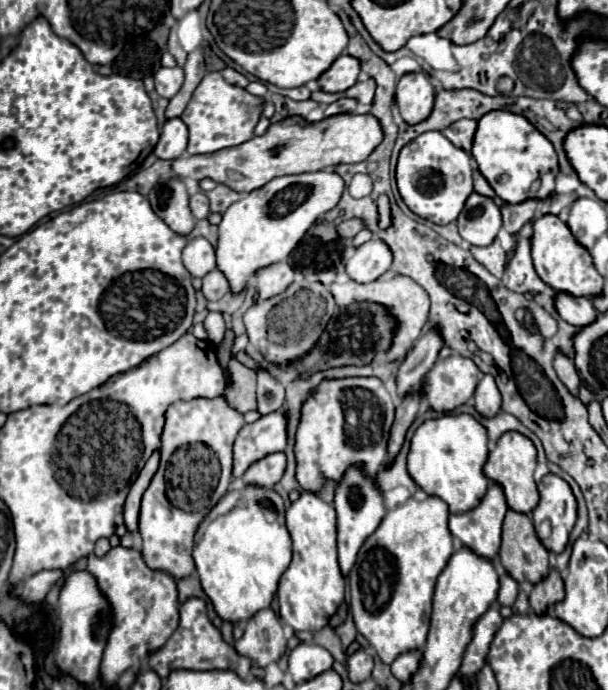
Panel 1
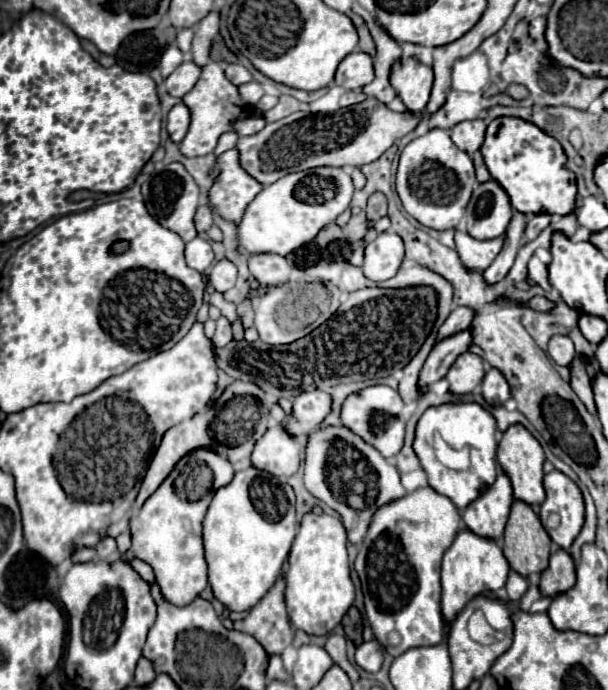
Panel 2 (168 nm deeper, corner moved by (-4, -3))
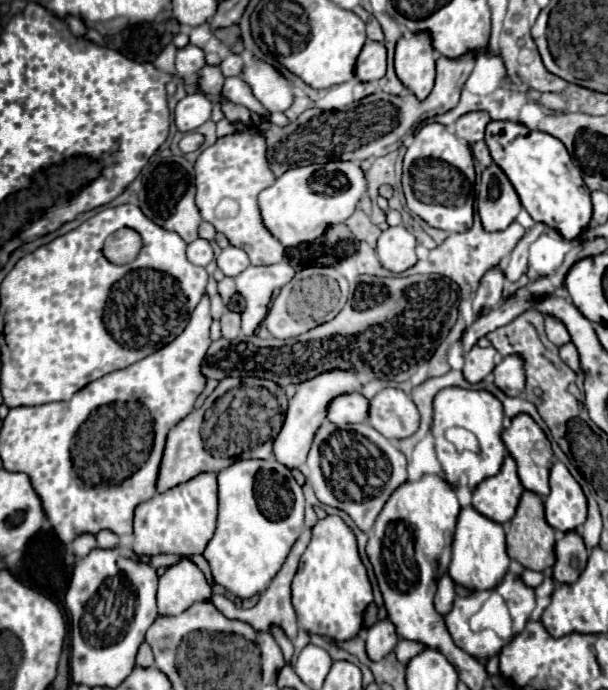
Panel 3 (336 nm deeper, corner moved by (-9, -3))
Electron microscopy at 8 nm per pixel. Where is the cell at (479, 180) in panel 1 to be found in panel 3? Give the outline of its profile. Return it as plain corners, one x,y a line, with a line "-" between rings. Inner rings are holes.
474,142
474,144
472,144
472,154
474,154
474,158
476,158
484,168
492,164
492,158
490,158
490,152
488,152
488,146
486,146
484,142

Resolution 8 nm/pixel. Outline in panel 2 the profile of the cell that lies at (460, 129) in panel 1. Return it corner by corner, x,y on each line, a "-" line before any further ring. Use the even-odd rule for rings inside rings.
465,120
453,126
451,140
459,150
465,150
467,154
473,154
481,148
483,136
485,136
485,120

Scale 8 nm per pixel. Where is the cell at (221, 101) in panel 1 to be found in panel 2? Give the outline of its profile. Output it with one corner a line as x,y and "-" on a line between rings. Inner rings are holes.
209,62
207,66
203,66
199,82
183,98
183,102
185,102
185,106
191,112
189,132
183,138
183,142
179,144
179,148
181,148
181,152
185,156
207,156
207,154
211,154
215,150
221,134
235,130
233,122
245,120
245,118
251,116
251,106
241,98
237,86
233,86
225,78
225,72
223,72
223,68
221,68
219,62

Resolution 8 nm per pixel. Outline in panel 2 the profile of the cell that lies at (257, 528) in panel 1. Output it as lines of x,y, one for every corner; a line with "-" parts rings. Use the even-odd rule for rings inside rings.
257,468
237,472
227,486
215,492
203,520
203,548
205,548
205,562
209,566
209,584
213,588
213,596
229,612
251,610
257,602
261,602
261,598
271,590
271,586
279,578
281,568
289,556
295,532
297,532
295,494
291,486

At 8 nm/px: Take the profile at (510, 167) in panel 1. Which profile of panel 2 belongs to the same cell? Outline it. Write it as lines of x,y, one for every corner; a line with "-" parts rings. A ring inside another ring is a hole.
501,116
487,126
481,154
491,178
507,192
511,206
523,214
569,214
575,210
575,174
567,170
567,158
561,144
539,130
533,122

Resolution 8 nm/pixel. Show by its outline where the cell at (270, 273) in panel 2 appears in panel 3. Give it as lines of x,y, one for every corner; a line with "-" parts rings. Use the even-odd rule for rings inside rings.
236,126
234,134
218,138
200,152
196,168
196,206
200,216
222,232
230,244
246,250
252,264
276,264
284,258
284,246
266,230
256,196
274,184
274,174
266,158
266,140
258,128

